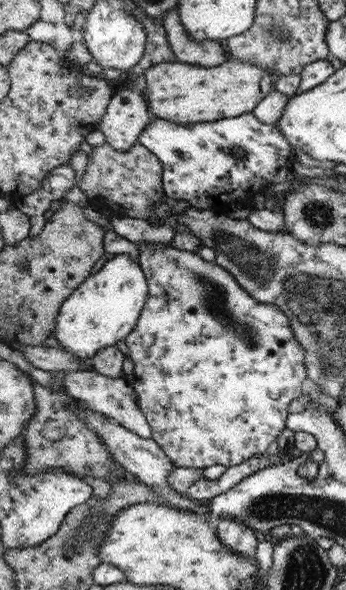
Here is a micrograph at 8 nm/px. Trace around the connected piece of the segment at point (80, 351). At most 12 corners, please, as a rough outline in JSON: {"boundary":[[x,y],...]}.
{"boundary":[[128,253],[86,277],[53,338],[76,358],[133,333],[149,282]]}

